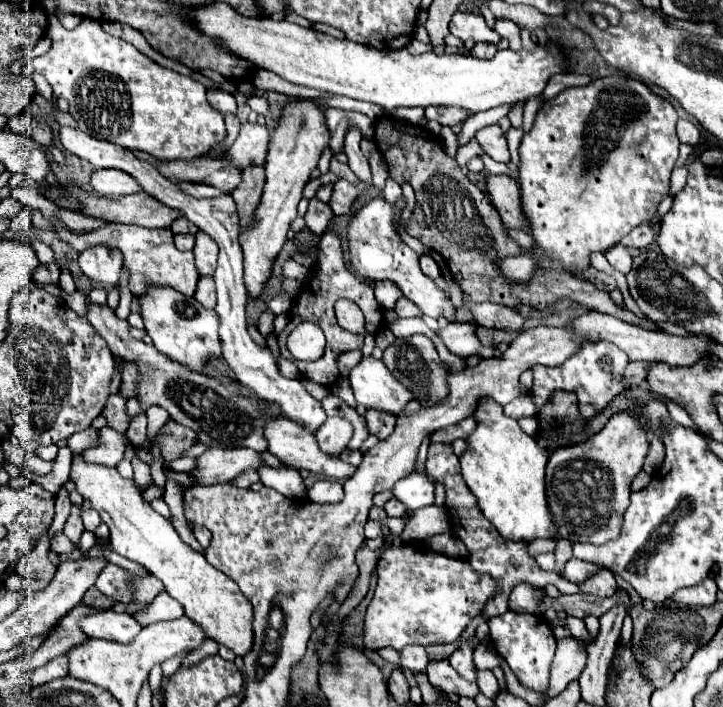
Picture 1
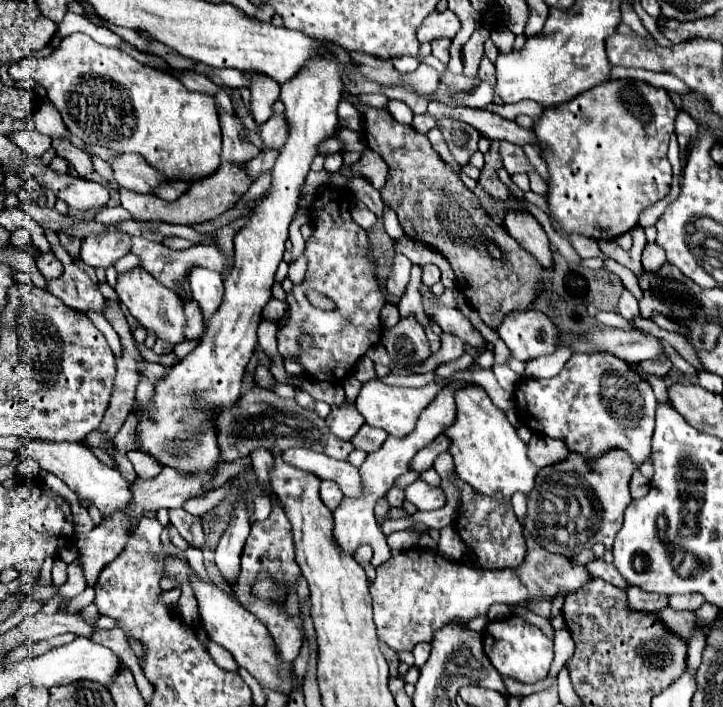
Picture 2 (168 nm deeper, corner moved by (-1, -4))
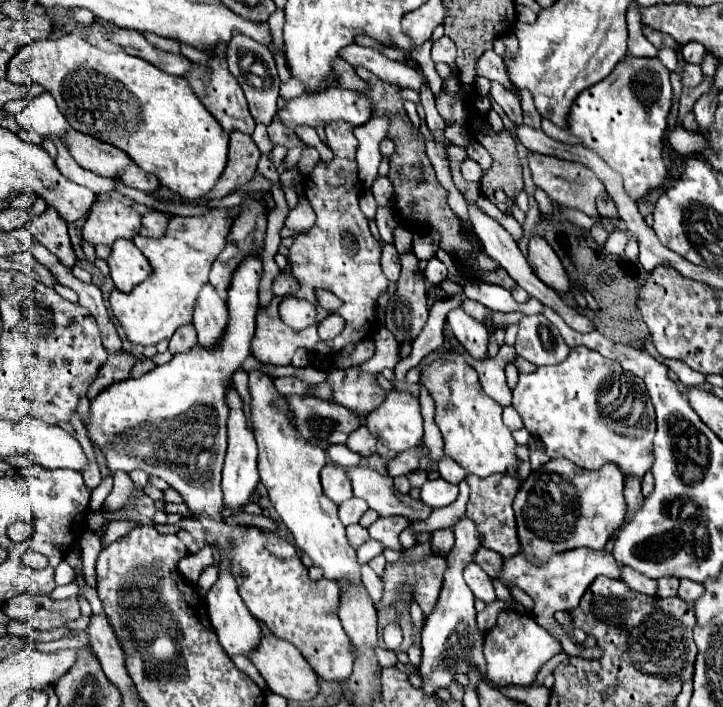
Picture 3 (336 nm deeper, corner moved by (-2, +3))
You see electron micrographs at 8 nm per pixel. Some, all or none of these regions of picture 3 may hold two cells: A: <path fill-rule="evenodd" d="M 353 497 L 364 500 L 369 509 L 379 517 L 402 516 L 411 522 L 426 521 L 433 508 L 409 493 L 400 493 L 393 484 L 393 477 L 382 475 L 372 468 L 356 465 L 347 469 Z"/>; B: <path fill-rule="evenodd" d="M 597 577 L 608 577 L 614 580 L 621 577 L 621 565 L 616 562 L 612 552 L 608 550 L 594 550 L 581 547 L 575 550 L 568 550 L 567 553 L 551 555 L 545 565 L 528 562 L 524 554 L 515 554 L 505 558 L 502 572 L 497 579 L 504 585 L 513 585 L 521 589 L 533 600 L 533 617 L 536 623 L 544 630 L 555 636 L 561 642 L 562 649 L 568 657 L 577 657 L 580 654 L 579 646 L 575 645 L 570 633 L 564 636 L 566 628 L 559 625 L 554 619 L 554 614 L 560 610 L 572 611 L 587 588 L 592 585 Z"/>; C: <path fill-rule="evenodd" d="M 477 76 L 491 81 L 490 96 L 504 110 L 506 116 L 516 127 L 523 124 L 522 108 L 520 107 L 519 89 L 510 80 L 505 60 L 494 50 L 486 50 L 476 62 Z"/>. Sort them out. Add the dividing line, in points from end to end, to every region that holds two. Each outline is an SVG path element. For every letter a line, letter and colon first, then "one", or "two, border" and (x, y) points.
A: one
B: one
C: two, border (491, 81), (498, 81), (517, 95)

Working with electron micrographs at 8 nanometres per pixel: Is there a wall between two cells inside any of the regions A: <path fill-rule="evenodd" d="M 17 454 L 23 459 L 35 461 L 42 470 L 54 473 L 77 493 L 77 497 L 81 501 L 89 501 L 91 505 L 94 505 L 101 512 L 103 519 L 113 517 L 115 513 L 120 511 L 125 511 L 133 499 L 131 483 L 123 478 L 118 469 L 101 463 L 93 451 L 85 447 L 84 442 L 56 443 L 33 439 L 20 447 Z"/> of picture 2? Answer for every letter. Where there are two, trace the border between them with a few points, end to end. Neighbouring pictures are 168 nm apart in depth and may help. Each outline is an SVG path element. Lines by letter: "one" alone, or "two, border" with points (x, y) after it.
A: one

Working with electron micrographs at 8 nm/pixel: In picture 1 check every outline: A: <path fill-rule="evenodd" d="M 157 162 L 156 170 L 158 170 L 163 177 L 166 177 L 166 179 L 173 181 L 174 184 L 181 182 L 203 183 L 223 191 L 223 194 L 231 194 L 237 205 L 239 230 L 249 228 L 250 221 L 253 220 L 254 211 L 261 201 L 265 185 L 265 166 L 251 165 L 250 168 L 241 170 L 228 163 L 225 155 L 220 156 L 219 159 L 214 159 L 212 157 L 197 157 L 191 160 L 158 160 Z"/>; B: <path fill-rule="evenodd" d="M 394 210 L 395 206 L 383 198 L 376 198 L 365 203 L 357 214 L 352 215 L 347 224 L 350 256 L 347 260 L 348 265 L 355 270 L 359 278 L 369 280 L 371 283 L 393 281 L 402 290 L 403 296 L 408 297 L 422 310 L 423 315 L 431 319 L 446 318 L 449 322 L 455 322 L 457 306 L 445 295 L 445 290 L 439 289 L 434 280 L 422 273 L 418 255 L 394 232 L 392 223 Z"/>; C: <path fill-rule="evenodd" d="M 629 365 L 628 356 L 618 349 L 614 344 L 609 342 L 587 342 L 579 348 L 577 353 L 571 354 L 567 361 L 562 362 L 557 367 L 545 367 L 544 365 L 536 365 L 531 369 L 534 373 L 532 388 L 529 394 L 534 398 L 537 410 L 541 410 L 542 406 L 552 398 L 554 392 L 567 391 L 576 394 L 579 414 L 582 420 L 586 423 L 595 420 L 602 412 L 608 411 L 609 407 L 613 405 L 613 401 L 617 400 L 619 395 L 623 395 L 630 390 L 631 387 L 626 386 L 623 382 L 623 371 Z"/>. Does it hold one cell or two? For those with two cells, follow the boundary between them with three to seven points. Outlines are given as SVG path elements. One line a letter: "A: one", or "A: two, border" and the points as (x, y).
A: two, border (241, 170), (241, 179), (231, 191), (231, 194)
B: one
C: one

